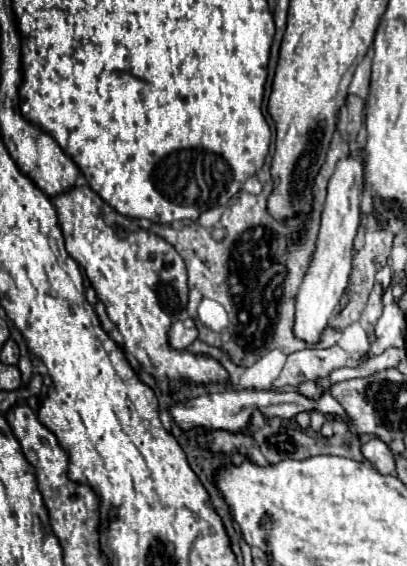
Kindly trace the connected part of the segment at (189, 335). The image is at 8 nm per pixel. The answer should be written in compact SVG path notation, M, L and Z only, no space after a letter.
M191 318L177 320L177 322L171 324L167 336L169 336L169 346L171 348L185 350L197 338L197 328L195 328L195 324L193 324Z

